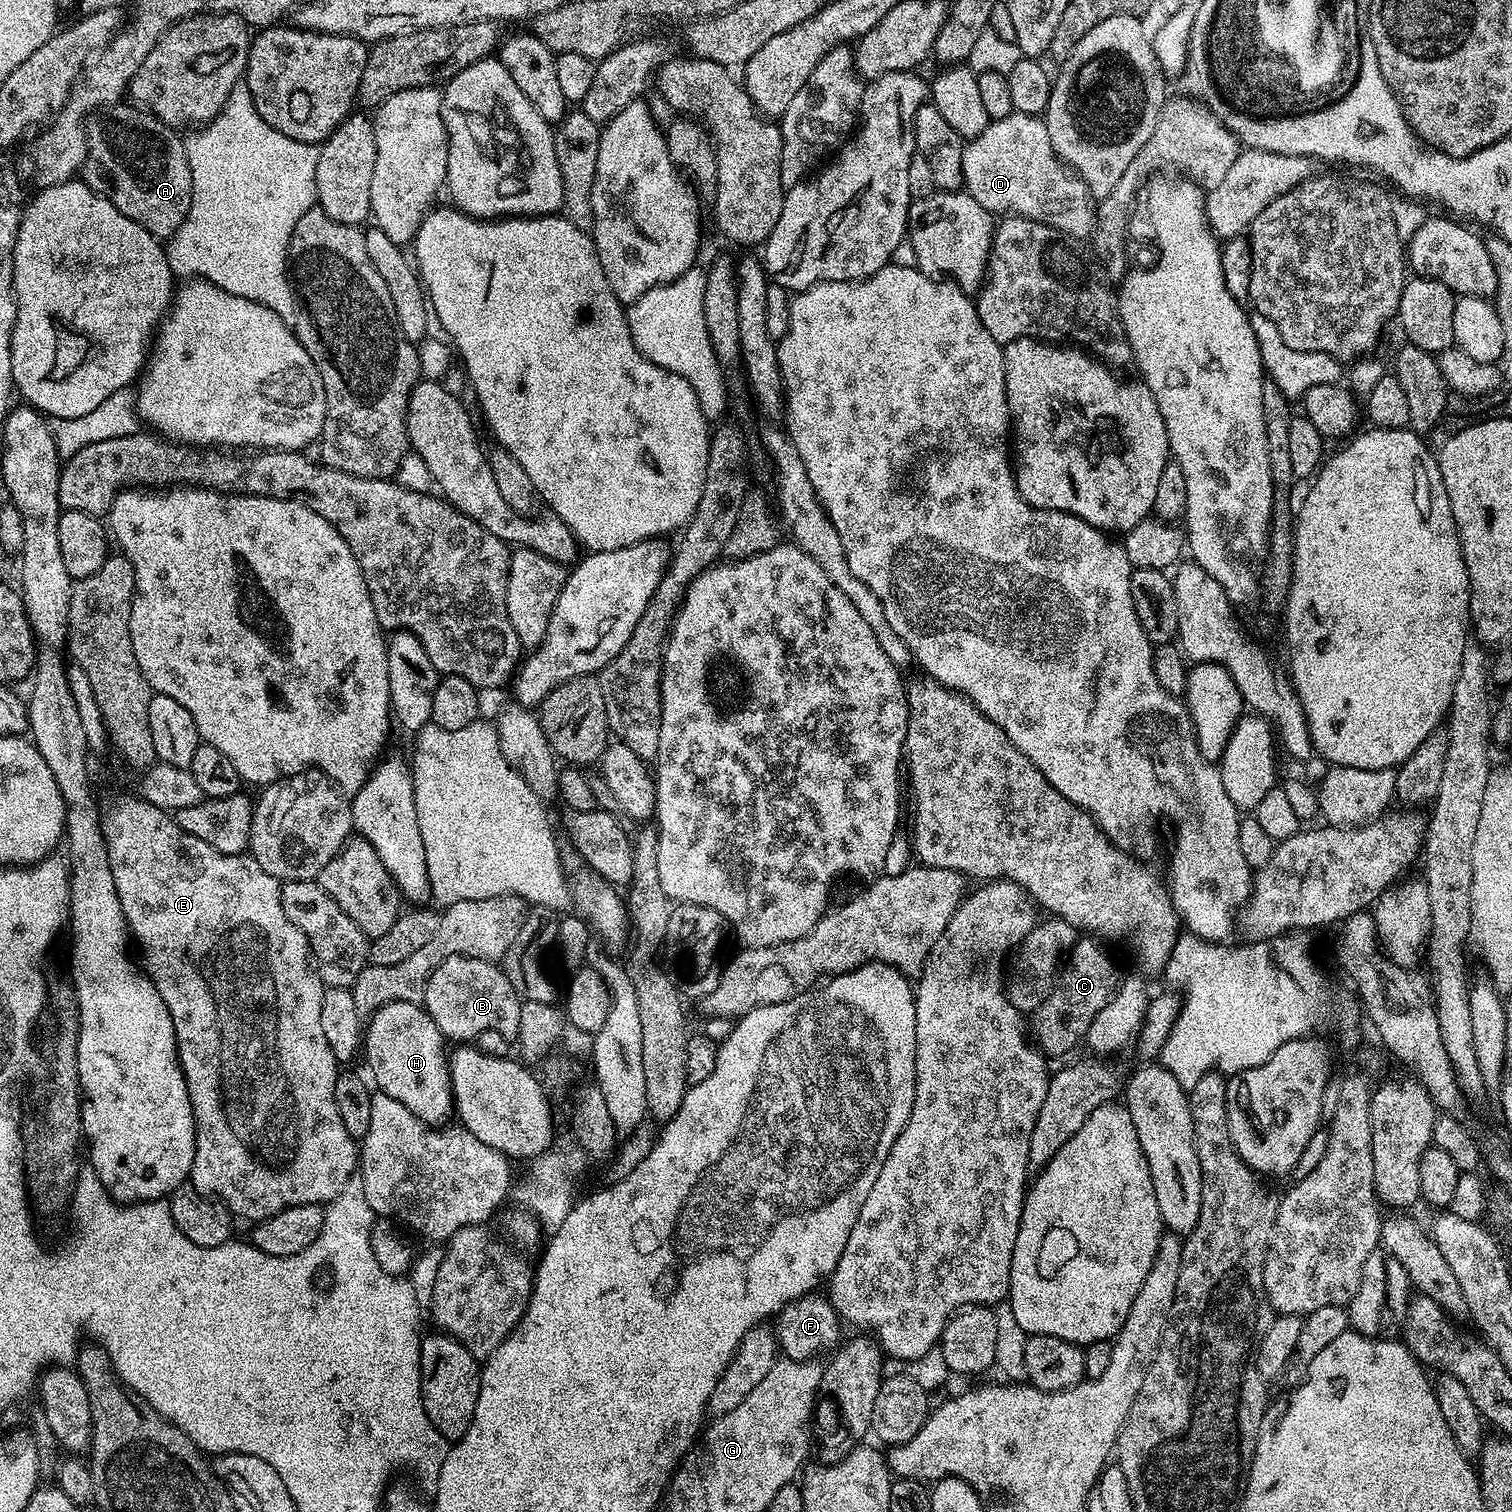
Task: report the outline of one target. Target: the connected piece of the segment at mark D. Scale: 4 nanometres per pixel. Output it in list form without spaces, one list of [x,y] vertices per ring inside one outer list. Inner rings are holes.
[[[1013,112],[1011,116],[991,121],[982,134],[965,143],[962,174],[963,191],[971,194],[978,206],[997,217],[1020,216],[1023,220],[1033,220],[1082,241],[1087,241],[1096,228],[1097,201],[1079,174],[1063,164],[1058,154],[1054,154],[1054,146],[1050,146],[1050,134],[1046,134],[1046,126],[1039,116]]]

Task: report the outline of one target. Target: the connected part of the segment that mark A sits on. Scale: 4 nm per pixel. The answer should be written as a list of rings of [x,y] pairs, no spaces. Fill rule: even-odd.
[[[127,103],[111,105],[112,132],[107,132],[104,128],[87,129],[88,159],[84,161],[82,179],[94,191],[105,196],[122,214],[126,214],[126,218],[143,226],[151,236],[171,238],[178,230],[178,226],[182,226],[192,201],[192,175],[188,149],[177,129],[163,124],[152,112]]]

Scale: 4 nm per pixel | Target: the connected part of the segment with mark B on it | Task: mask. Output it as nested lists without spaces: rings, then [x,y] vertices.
[[[451,956],[437,966],[434,974],[430,974],[430,982],[426,982],[422,1006],[448,1042],[475,1041],[482,1030],[498,1030],[507,1040],[515,1041],[522,1015],[522,1001],[514,986],[510,986],[510,978],[506,978],[503,967],[469,956]]]

